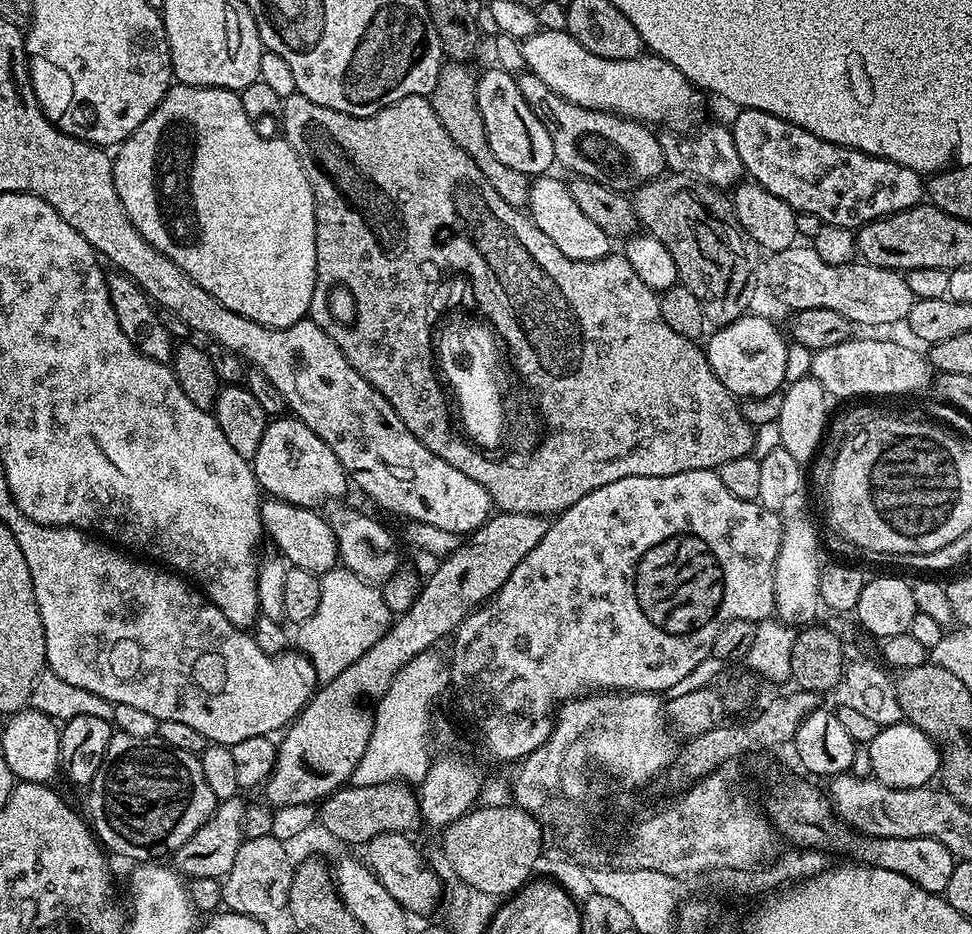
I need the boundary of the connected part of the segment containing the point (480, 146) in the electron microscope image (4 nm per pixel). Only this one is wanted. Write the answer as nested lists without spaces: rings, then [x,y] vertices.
[[[448,62],[441,67],[438,82],[430,97],[432,109],[434,114],[438,114],[438,122],[442,122],[446,134],[450,134],[450,138],[454,138],[456,145],[466,150],[466,154],[470,154],[474,166],[482,170],[482,178],[486,178],[486,182],[490,182],[490,186],[494,186],[494,190],[498,190],[498,195],[504,201],[510,202],[510,206],[523,209],[528,202],[529,177],[523,176],[518,170],[510,170],[510,166],[505,166],[503,162],[498,162],[494,150],[490,150],[486,130],[482,126],[482,114],[478,110],[476,101],[478,76],[468,67],[469,65],[464,62]]]

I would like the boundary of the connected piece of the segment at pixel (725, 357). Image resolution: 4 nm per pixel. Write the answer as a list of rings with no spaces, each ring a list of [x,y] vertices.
[[[745,314],[734,322],[719,325],[712,337],[707,337],[706,355],[710,370],[737,398],[774,394],[786,384],[786,354],[789,341],[764,316]]]

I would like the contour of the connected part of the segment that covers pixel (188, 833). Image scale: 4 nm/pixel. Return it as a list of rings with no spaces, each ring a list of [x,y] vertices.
[[[122,731],[110,738],[110,746],[102,758],[98,774],[92,779],[90,791],[87,815],[97,841],[109,853],[117,852],[128,860],[136,860],[132,862],[148,862],[176,852],[182,842],[190,839],[211,818],[218,803],[214,790],[210,790],[202,774],[199,755],[169,748],[155,739],[130,738],[130,734]]]

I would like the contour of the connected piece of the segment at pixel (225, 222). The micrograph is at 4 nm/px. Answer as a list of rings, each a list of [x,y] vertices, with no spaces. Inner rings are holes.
[[[177,83],[169,87],[162,102],[148,115],[130,134],[124,143],[115,149],[112,161],[114,186],[118,190],[118,198],[138,234],[150,242],[166,258],[173,260],[176,265],[206,294],[214,294],[217,302],[226,310],[234,310],[234,314],[242,314],[242,318],[250,318],[267,328],[285,328],[294,326],[308,316],[308,307],[316,289],[316,203],[310,182],[302,170],[302,162],[298,162],[298,154],[283,138],[267,140],[260,137],[254,120],[247,116],[239,95],[230,88],[199,88],[193,84]]]

